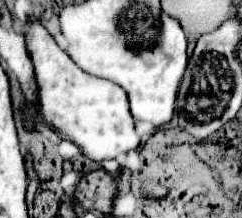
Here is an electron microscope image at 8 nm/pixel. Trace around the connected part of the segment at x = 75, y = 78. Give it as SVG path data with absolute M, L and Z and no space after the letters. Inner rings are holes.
M30 19L30 35L26 45L36 69L40 91L38 115L42 121L72 137L82 147L86 157L96 163L140 147L140 137L134 129L134 119L128 107L128 95L120 85L82 71L36 19Z

